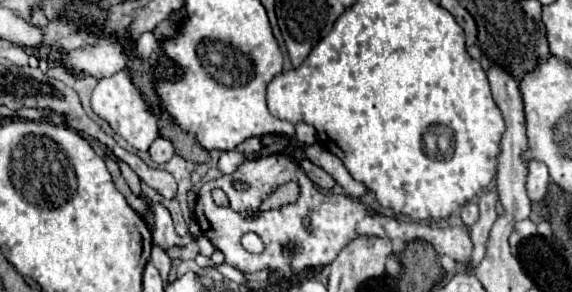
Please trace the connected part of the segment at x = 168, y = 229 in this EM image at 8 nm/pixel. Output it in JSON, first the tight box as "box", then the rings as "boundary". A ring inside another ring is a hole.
{"box":[152,204,192,250],"boundary":[[[152,204],[152,212],[154,212],[154,218],[156,218],[154,228],[152,228],[152,242],[156,246],[160,246],[162,250],[168,250],[173,246],[185,246],[192,240],[190,233],[186,237],[180,237],[176,234],[172,218],[162,204]]]}

